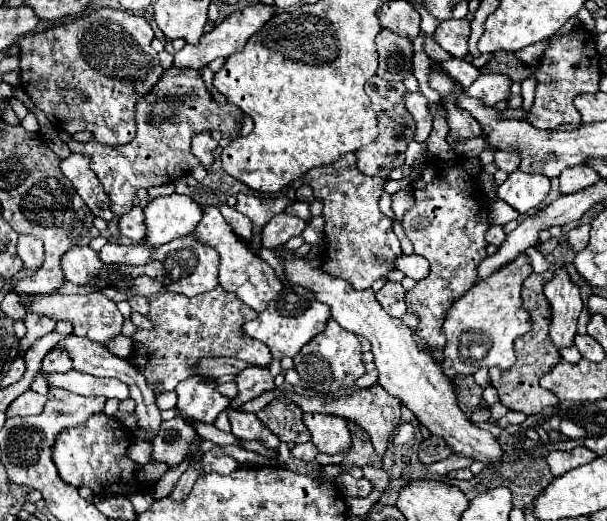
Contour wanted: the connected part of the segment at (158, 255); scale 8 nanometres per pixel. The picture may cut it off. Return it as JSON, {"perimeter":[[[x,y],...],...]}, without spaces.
{"perimeter":[[[188,234],[184,238],[172,240],[172,242],[164,244],[164,246],[160,246],[154,252],[154,260],[150,264],[146,264],[146,266],[114,266],[114,268],[120,270],[122,274],[128,274],[130,278],[148,274],[148,276],[156,278],[158,282],[162,282],[162,286],[168,292],[184,294],[184,296],[196,296],[196,294],[214,290],[218,286],[218,264],[220,264],[218,252],[214,248],[210,248],[210,246],[204,246],[204,244],[196,242],[194,236]]]}

